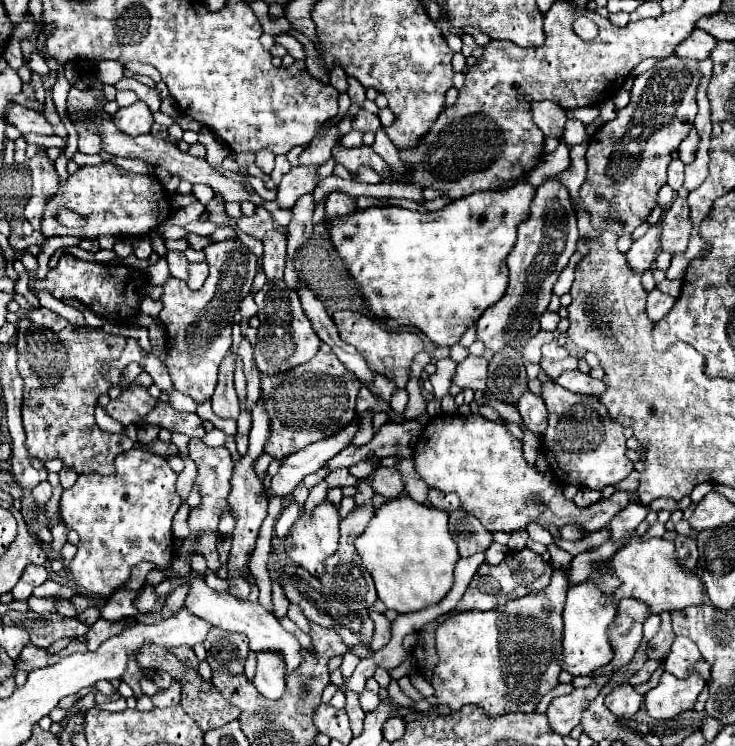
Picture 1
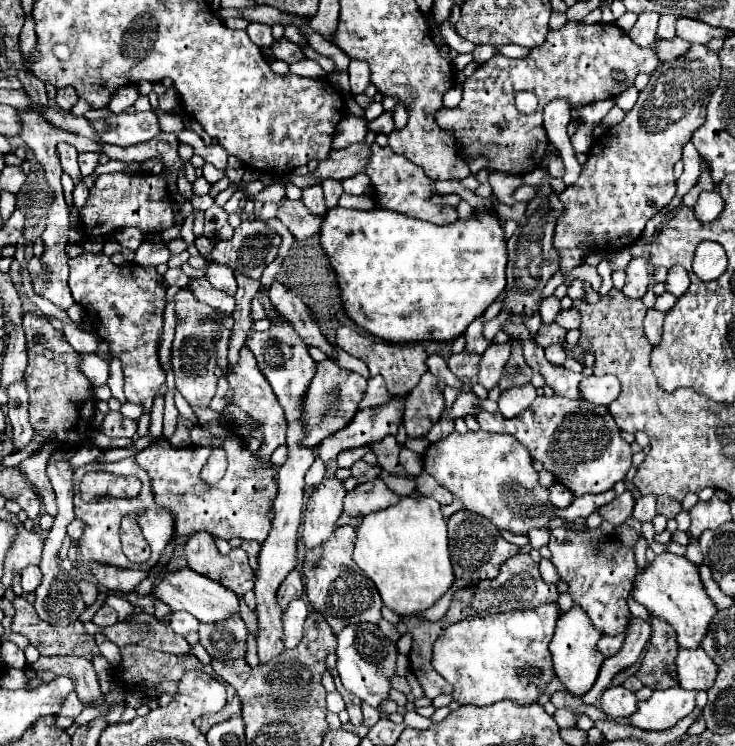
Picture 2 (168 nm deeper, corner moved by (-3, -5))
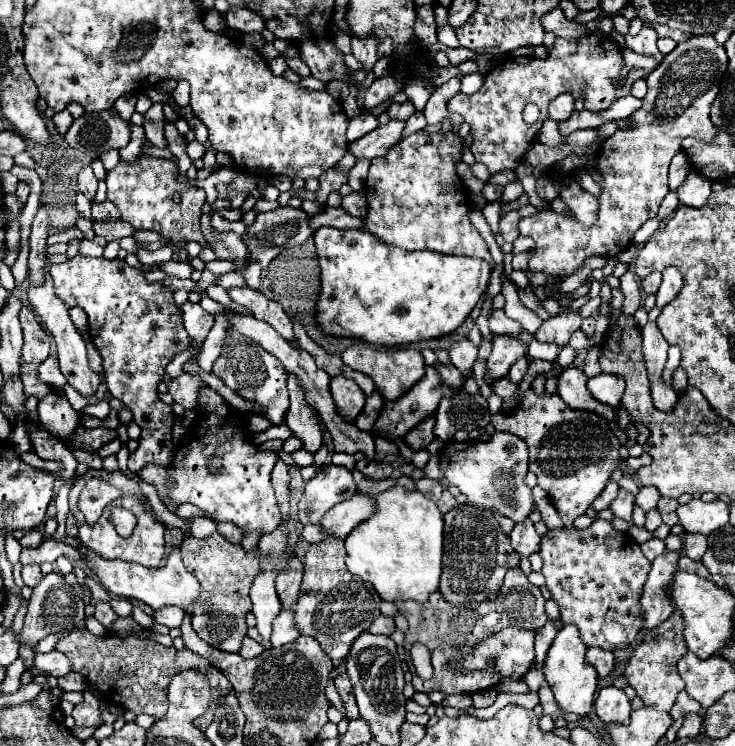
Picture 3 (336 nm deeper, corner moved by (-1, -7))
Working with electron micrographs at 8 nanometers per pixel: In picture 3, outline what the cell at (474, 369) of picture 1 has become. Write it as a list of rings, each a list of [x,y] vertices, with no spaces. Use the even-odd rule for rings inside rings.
[[[494,336],[492,354],[486,360],[486,374],[492,380],[504,378],[508,374],[510,366],[520,356],[526,356],[526,348],[524,348],[524,344],[520,344],[520,340],[512,340],[512,336]]]

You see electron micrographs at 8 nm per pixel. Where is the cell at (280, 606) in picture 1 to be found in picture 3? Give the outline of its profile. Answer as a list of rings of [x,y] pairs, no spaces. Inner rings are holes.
[[[294,556],[286,570],[282,574],[278,574],[276,578],[276,592],[280,596],[280,602],[284,608],[292,608],[298,600],[298,594],[300,594],[300,582],[302,582],[302,562]]]

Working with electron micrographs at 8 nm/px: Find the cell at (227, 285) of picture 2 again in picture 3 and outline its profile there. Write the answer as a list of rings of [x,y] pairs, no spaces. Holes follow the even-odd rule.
[[[244,286],[244,288],[228,288],[228,296],[232,298],[232,302],[250,308],[252,314],[254,314],[254,318],[272,324],[276,328],[276,332],[280,332],[286,340],[292,340],[294,338],[292,320],[280,308],[280,304],[268,300],[264,294],[252,290],[248,286]]]

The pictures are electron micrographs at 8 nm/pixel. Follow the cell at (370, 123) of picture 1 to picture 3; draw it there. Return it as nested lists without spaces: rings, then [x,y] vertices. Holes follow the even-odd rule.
[[[392,102],[386,108],[386,114],[390,116],[390,120],[406,120],[408,116],[414,114],[414,106],[412,106],[412,102],[404,102],[404,104],[394,104]]]

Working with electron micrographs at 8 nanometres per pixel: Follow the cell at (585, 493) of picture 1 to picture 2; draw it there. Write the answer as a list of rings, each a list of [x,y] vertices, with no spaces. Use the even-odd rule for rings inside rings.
[[[608,490],[608,492],[602,492],[602,494],[586,494],[582,498],[576,498],[566,509],[555,509],[554,513],[559,518],[564,518],[568,522],[574,522],[580,516],[588,518],[600,506],[610,504],[614,500],[614,496],[616,496],[614,490]]]

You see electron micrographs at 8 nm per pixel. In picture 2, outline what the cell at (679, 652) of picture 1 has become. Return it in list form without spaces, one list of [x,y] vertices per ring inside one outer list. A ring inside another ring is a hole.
[[[680,648],[676,656],[676,670],[680,686],[684,690],[710,690],[718,674],[718,666],[702,648]]]

